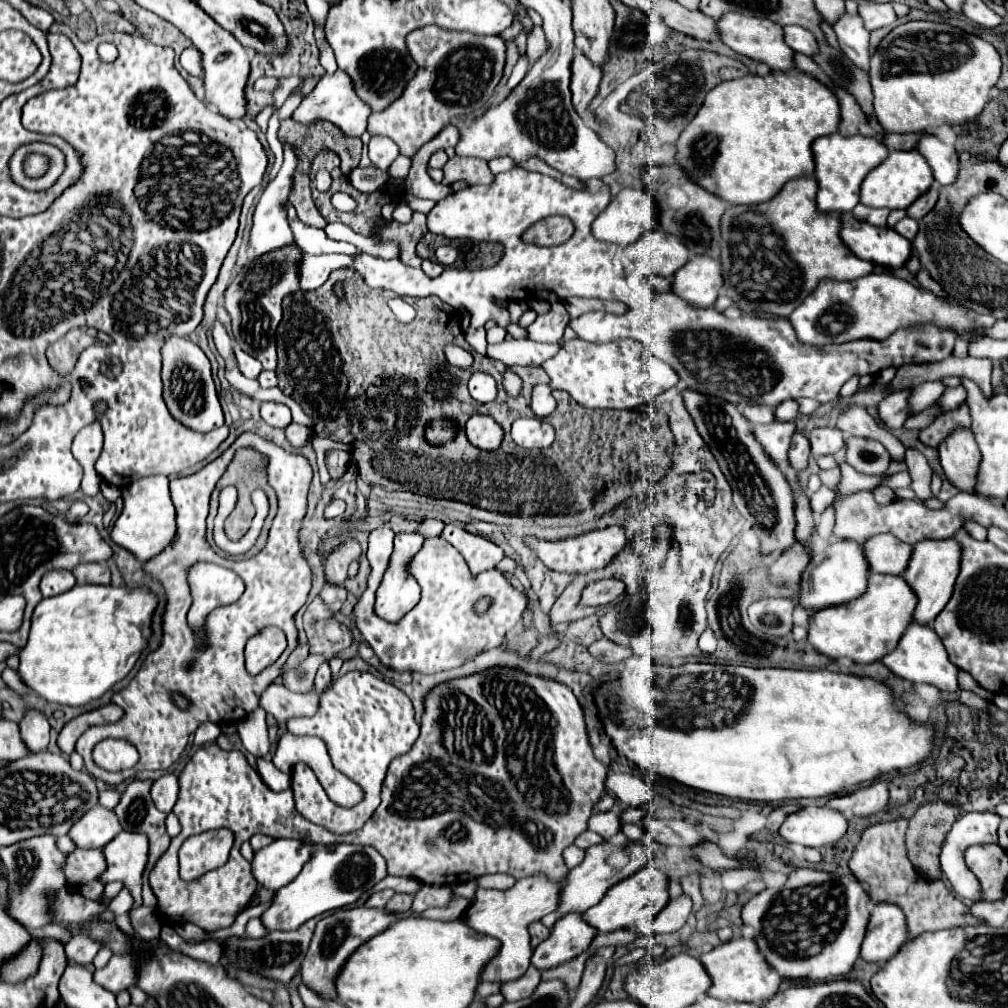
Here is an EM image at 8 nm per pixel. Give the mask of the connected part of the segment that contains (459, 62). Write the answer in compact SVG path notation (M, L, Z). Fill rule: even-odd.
M423 26L413 30L407 36L407 50L413 56L417 64L415 78L407 82L403 94L391 102L385 110L381 112L371 112L367 132L371 136L389 136L401 150L401 154L413 158L417 150L433 140L447 124L451 124L455 118L461 116L475 116L479 114L485 104L491 100L495 86L503 78L503 68L505 68L505 38L501 36L477 36L471 32L457 32L457 30L443 30L439 26ZM421 44L431 44L431 48L423 48Z

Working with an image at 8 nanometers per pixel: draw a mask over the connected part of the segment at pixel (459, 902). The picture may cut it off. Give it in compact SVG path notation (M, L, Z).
M453 896L453 900L451 900L447 906L443 906L443 908L429 908L429 910L427 910L425 914L421 914L421 916L431 918L431 920L443 920L443 922L447 922L447 920L457 920L457 918L463 916L463 912L469 908L469 904L471 904L471 900L461 898L461 896Z

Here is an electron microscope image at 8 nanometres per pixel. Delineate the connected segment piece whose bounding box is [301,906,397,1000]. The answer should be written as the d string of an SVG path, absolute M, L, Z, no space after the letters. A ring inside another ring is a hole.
M365 906L363 908L351 908L351 910L339 910L337 914L323 918L315 928L315 936L311 940L309 952L301 964L303 984L309 986L311 990L315 990L323 998L337 1000L335 980L337 980L341 968L345 966L345 962L349 960L349 956L361 944L365 944L369 938L387 930L387 926L393 924L395 920L397 920L397 916L385 916L385 910L375 910L375 908L365 908Z

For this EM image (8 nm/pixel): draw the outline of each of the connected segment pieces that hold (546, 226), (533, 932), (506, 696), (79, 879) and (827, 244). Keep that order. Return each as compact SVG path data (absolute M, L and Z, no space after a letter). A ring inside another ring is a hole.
M549 216L549 220L543 220L529 228L529 232L525 232L525 240L531 240L537 246L557 246L569 240L573 228L575 226L567 218Z
M533 922L529 924L529 936L531 936L531 946L537 948L549 936L549 930L541 922Z
M493 666L471 676L437 684L429 690L429 694L425 696L421 736L407 754L391 762L379 808L365 822L363 828L347 834L345 842L371 844L381 852L381 856L385 856L391 876L413 876L425 884L467 882L469 878L479 878L495 872L509 874L517 880L537 872L553 880L563 880L569 868L565 866L561 854L567 846L573 844L573 840L581 832L587 830L587 820L603 792L605 778L607 766L603 766L593 756L585 730L583 710L571 688L557 680L525 674L523 670ZM451 692L467 696L471 704L475 702L485 712L489 712L489 724L493 724L493 734L499 736L495 740L497 752L493 756L493 762L467 762L459 754L447 752L443 748L443 700ZM515 732L523 736L525 746L513 744Z
M75 850L67 856L65 876L73 886L81 886L91 880L99 880L99 876L107 870L107 862L101 850Z
M801 176L801 178L795 178L795 180L789 180L781 192L765 202L765 204L755 204L755 206L727 206L725 214L723 214L723 220L721 220L721 264L723 264L723 278L725 278L725 294L737 304L741 306L743 312L767 312L767 314L773 314L773 316L783 316L787 318L811 292L813 288L817 288L817 284L823 280L823 278L835 278L835 280L853 280L853 278L861 278L861 276L867 276L869 272L873 272L873 264L871 262L865 262L861 258L857 258L841 240L841 218L843 214L841 212L821 212L815 204L815 194L817 194L817 180L815 178L809 178L809 176Z

